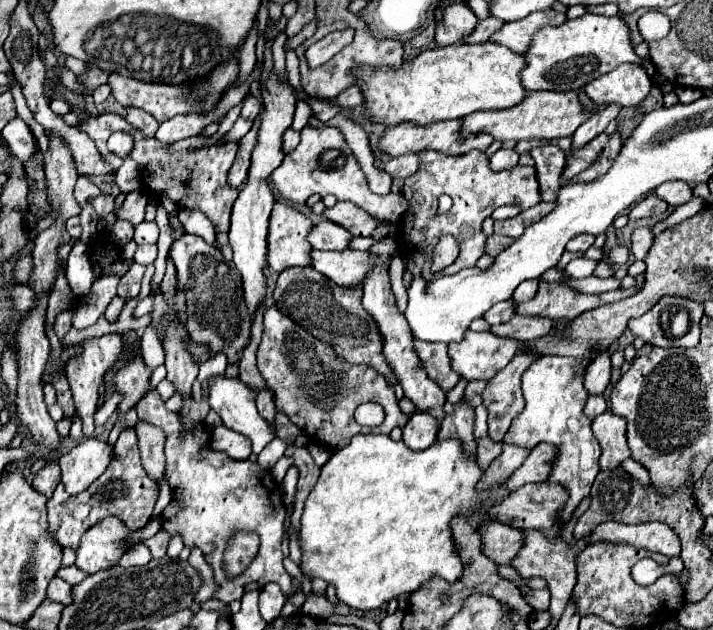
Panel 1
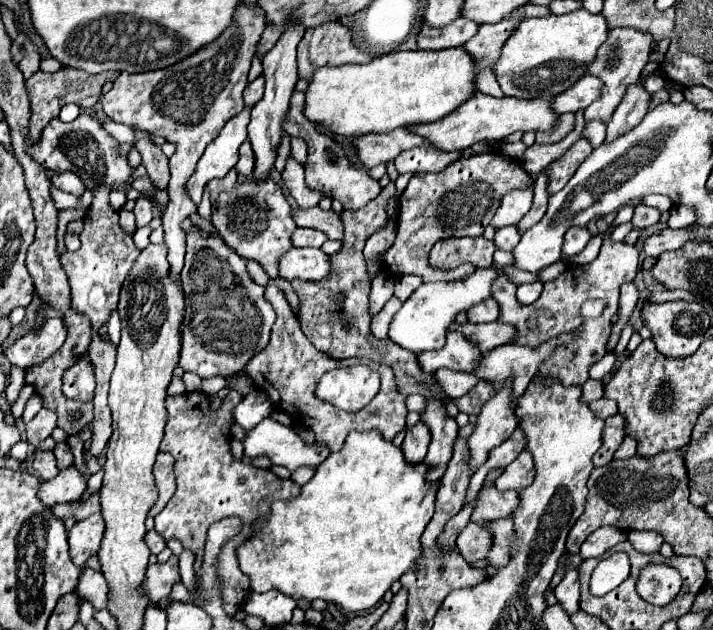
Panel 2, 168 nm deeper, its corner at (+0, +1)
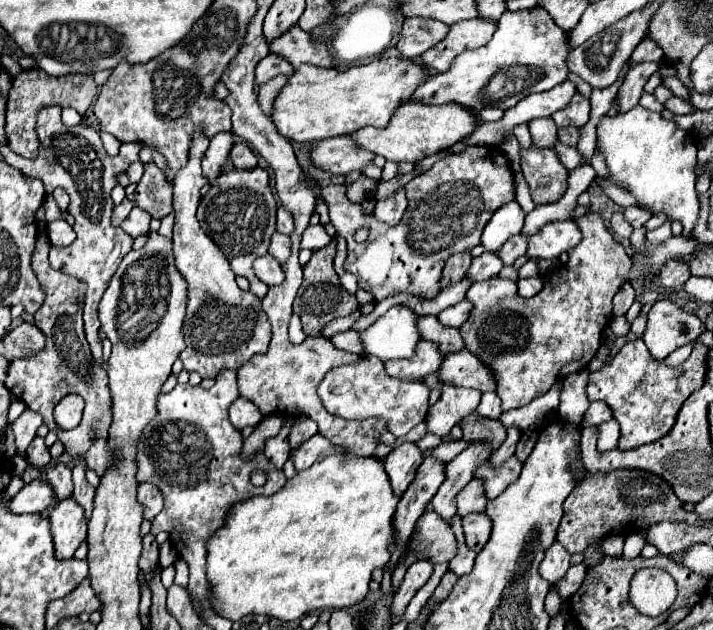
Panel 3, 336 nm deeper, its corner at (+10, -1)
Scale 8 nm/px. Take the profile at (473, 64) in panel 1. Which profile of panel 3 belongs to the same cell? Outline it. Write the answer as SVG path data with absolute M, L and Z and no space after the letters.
M380 57L368 65L342 71L336 67L322 69L302 65L292 73L276 97L272 121L280 135L298 143L316 143L338 135L350 135L366 125L386 127L398 105L404 105L406 99L414 95L414 87L418 87L426 75L432 75L432 71L422 63L398 57Z

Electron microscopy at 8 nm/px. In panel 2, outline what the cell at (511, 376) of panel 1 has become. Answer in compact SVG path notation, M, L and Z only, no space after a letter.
M508 381L508 385L500 387L498 393L482 407L482 413L478 415L474 433L468 437L468 449L470 449L468 465L472 473L476 473L476 469L488 461L490 451L502 445L518 425L518 419L512 411L510 395L512 389Z

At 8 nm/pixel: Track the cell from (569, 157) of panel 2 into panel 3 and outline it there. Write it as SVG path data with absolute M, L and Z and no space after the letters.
M536 145L522 149L522 173L536 205L554 203L566 191L568 169L554 149L540 149Z

